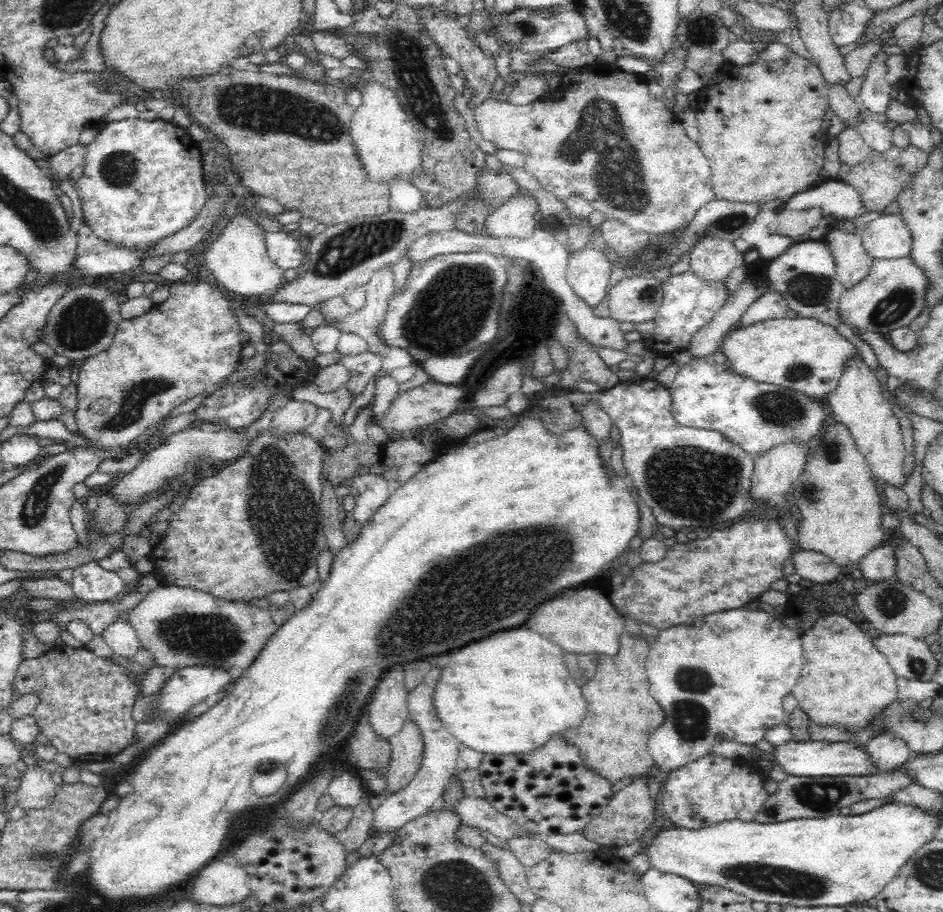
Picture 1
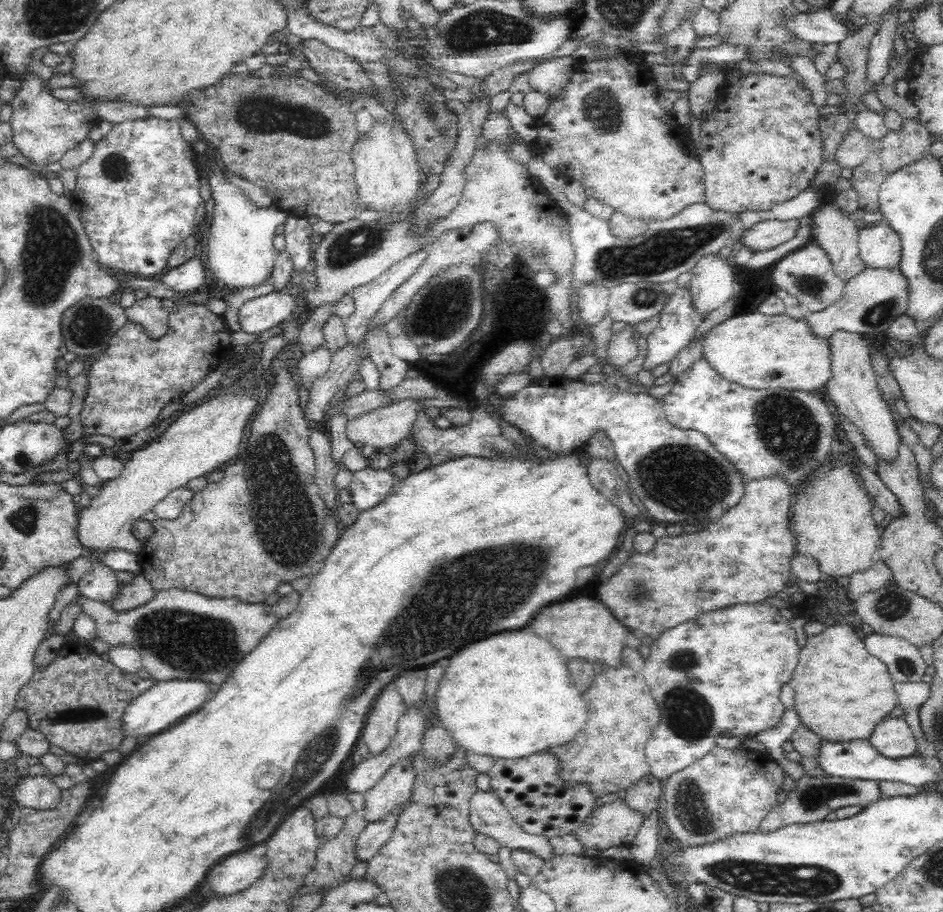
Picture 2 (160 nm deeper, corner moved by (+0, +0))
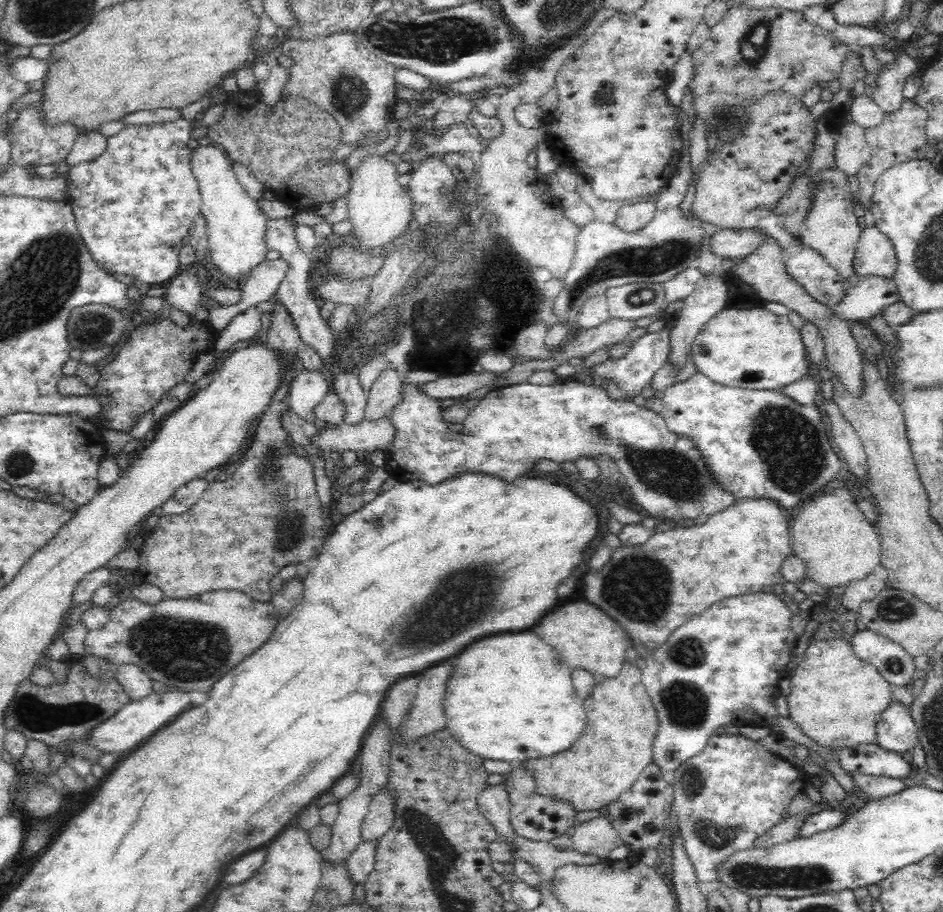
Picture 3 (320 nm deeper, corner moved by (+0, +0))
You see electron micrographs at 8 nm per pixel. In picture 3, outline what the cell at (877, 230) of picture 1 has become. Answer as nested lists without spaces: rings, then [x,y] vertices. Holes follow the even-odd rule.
[[[876,225],[862,230],[853,265],[856,275],[891,279],[895,276],[897,258],[894,246]]]

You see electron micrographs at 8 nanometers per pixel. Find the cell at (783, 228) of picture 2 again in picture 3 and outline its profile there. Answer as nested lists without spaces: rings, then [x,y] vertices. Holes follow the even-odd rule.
[[[743,226],[738,230],[730,228],[718,228],[711,236],[710,247],[712,253],[724,259],[737,259],[738,257],[750,256],[758,251],[771,238],[768,233],[763,234],[759,230],[745,229]]]

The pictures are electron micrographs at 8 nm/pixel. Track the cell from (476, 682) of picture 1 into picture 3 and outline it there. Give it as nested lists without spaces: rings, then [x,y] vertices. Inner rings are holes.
[[[516,632],[484,638],[458,654],[458,664],[448,680],[442,706],[446,730],[470,752],[484,760],[504,760],[512,764],[542,758],[570,748],[586,726],[582,698],[572,688],[572,668],[536,634]]]

